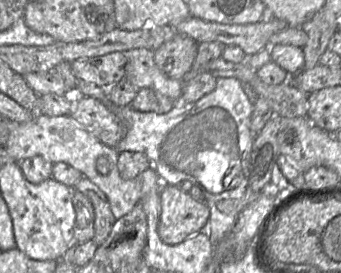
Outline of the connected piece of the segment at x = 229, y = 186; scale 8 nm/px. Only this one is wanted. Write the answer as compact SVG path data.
M217 78L212 92L195 102L176 101L173 108L164 114L111 105L107 89L77 79L73 98L79 96L103 102L122 123L125 132L115 147L118 153L143 153L165 185L174 186L188 180L201 188L210 212L205 229L210 229L209 239L213 247L232 230L240 212L259 195L260 192L253 192L247 186L243 176L244 162L255 135L250 130L252 103L237 78Z

